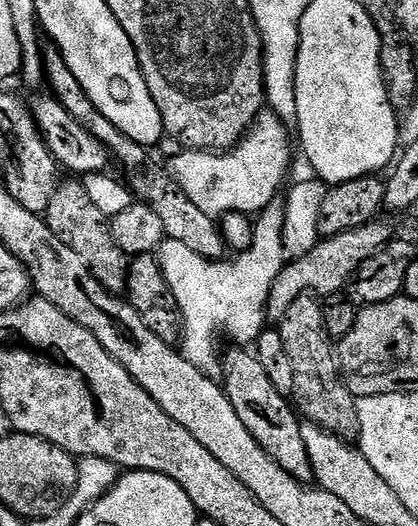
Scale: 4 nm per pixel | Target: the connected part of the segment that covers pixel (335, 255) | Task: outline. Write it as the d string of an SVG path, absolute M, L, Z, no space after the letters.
M375 220L371 224L346 231L344 234L325 237L317 241L302 258L289 261L271 288L266 304L267 319L274 324L280 323L285 319L290 306L305 294L313 292L315 295L330 298L339 295L342 289L345 291L361 264L372 258L394 238L391 228L381 222Z

